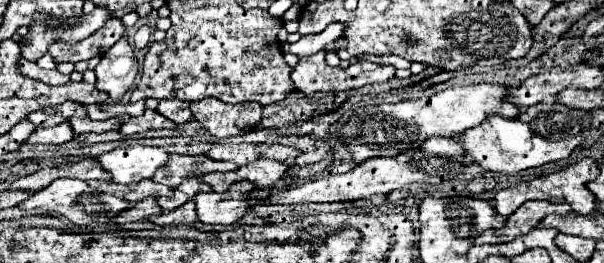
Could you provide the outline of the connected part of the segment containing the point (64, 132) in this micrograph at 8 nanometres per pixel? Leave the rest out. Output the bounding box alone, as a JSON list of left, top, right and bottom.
[28,122,74,144]

